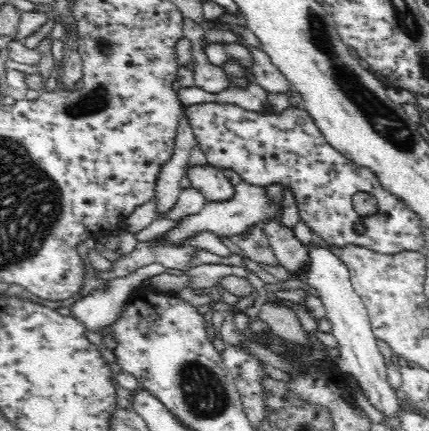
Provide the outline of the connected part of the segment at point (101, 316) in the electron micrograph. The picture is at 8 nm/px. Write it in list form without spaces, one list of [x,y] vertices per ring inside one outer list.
[[[158,262],[138,267],[125,276],[112,278],[104,289],[94,291],[77,300],[71,306],[71,314],[80,320],[88,331],[98,332],[117,320],[124,306],[133,296],[133,291],[156,275],[166,272]]]

